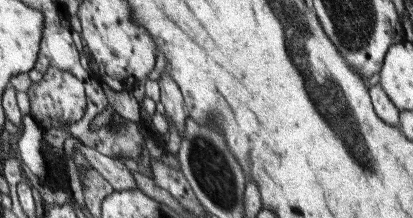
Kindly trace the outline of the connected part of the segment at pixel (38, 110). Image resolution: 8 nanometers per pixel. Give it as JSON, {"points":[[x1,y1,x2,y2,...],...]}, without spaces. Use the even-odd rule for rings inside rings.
{"points":[[47,67,43,77,33,83,29,87,31,91,31,97,29,97,29,113,33,117,33,121,41,127,41,131,45,133,47,129,61,129,61,131,67,131,69,125,79,125,83,113,85,113,85,107,87,107,87,99,85,99,85,89,83,89,83,83,73,77,71,73,67,71,61,71,57,67]]}

